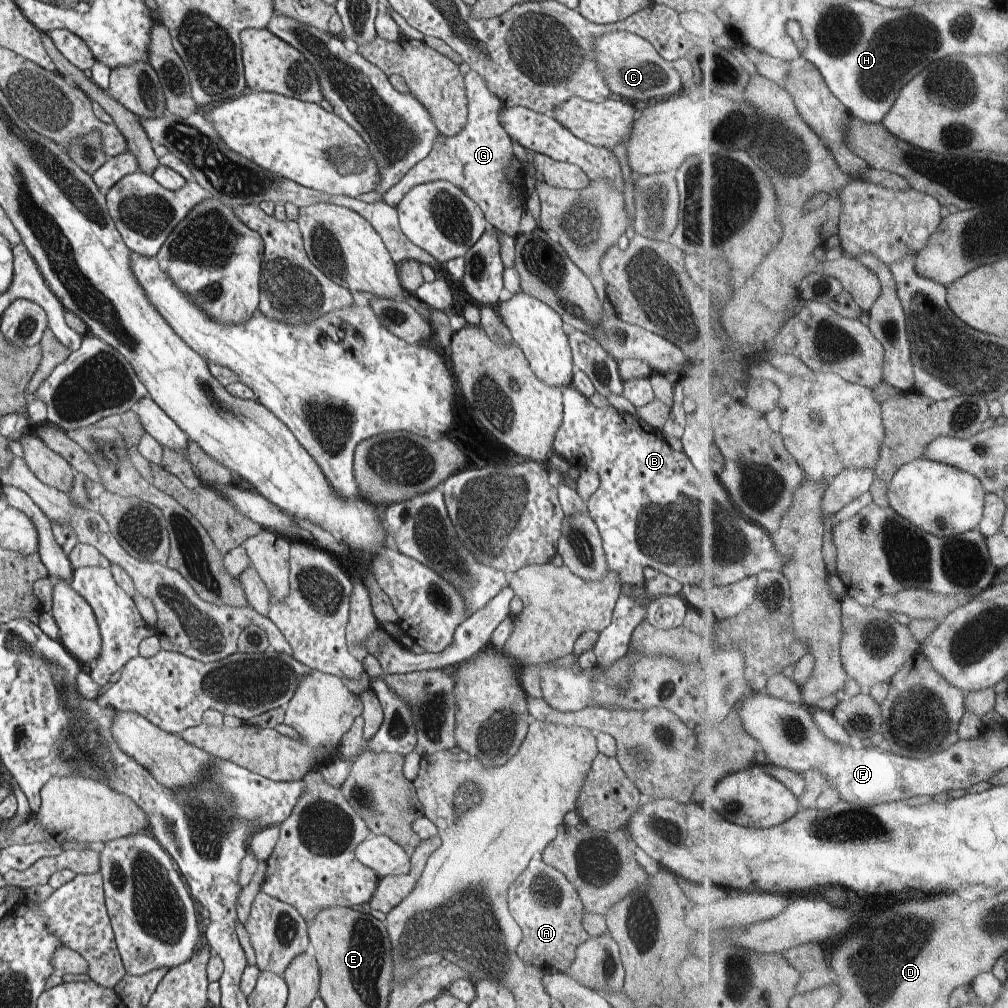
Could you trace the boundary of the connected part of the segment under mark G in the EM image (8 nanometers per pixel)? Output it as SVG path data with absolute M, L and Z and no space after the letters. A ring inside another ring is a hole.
M469 71L465 78L467 92L467 124L456 135L435 137L429 155L415 164L392 188L383 194L383 201L397 207L398 203L415 186L434 181L448 181L466 193L484 213L485 219L494 229L516 238L520 232L521 216L525 210L513 191L507 167L514 156L512 139L507 135L498 117L503 102L487 86L485 78L476 71Z

